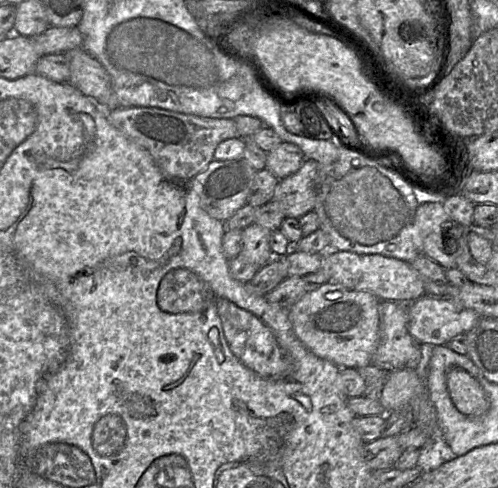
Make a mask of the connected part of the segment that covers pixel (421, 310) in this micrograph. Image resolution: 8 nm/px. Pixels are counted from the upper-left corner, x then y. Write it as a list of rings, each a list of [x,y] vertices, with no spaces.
[[[427,295],[409,303],[410,335],[420,344],[434,347],[446,345],[458,334],[469,332],[482,316],[456,304],[450,299]]]

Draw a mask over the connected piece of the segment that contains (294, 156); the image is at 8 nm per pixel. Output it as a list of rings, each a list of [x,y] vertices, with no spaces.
[[[282,142],[267,153],[266,169],[280,180],[295,173],[304,161],[304,153],[297,145]]]

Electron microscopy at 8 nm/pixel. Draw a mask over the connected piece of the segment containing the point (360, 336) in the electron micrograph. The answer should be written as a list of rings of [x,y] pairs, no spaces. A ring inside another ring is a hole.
[[[325,283],[305,293],[289,308],[289,319],[297,338],[317,357],[339,367],[360,368],[371,364],[377,349],[379,332],[379,299],[366,291],[353,291],[337,283]]]

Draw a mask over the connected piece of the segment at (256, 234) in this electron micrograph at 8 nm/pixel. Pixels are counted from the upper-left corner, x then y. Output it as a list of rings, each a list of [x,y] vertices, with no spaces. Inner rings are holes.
[[[253,223],[242,230],[243,246],[239,255],[262,268],[274,257],[270,247],[271,230]]]

